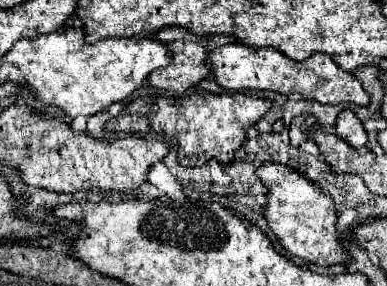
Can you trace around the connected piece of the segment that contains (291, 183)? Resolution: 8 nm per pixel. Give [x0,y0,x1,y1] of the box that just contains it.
[256,164,350,266]

